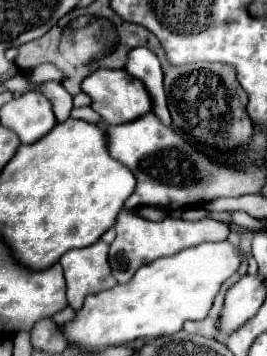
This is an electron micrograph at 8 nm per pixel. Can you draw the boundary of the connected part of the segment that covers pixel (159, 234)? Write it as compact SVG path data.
M122 210L114 228L116 228L116 240L110 246L108 262L110 262L114 278L120 284L128 282L142 264L148 264L148 262L162 258L162 256L176 254L184 248L190 248L190 246L196 246L196 244L202 244L202 242L226 240L226 236L230 232L224 222L218 222L218 220L212 220L212 218L188 222L188 220L182 220L182 218L170 218L168 216L160 222L150 222L150 220L144 220L140 216L128 214L128 210Z

